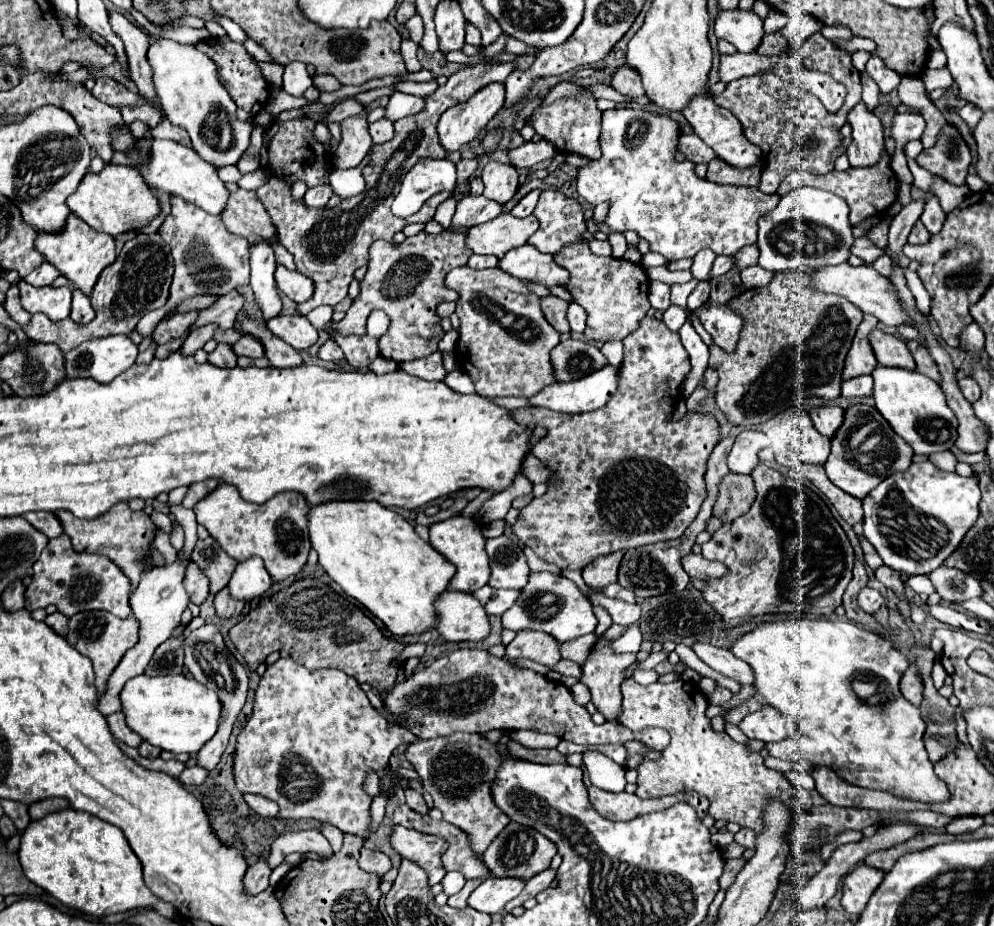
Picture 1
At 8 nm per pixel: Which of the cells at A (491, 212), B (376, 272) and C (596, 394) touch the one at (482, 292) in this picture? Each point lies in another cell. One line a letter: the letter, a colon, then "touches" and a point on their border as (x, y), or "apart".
A: apart
B: touches (450, 287)
C: touches (541, 388)

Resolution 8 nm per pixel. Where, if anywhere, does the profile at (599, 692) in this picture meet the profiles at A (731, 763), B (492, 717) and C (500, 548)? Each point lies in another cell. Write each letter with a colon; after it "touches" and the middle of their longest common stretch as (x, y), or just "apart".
A: touches (621, 701)
B: touches (611, 721)
C: apart

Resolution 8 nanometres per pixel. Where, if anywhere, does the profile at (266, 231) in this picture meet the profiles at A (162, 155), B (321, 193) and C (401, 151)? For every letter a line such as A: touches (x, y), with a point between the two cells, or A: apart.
A: touches (227, 197)
B: apart
C: touches (266, 210)

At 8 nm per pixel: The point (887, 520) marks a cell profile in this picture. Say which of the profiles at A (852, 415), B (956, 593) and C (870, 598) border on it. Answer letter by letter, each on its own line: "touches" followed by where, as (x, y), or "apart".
A: touches (887, 477)
B: touches (935, 568)
C: apart

